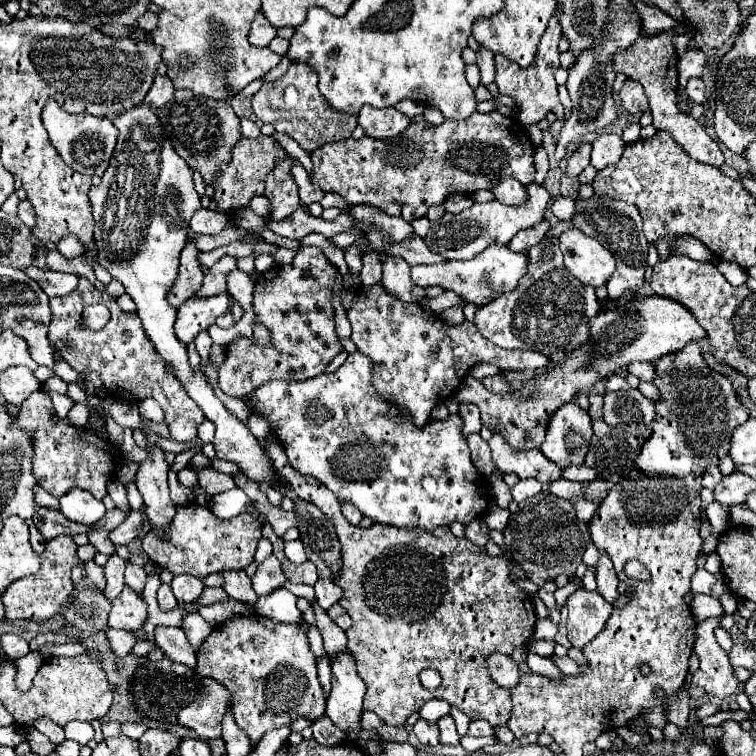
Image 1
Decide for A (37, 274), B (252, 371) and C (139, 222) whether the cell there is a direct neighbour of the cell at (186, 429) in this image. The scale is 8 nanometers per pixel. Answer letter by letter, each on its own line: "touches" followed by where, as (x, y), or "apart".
A: touches (69, 293)
B: apart
C: touches (168, 368)

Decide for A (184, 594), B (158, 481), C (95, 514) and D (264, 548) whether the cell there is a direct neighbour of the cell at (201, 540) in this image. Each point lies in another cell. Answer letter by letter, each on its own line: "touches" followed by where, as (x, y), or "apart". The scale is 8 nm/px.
A: touches (191, 574)
B: touches (171, 519)
C: apart
D: touches (256, 548)

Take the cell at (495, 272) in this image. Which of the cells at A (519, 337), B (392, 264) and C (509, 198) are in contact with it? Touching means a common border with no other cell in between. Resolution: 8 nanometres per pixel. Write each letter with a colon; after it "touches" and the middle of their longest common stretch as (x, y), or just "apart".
A: touches (514, 288)
B: touches (412, 280)
C: apart

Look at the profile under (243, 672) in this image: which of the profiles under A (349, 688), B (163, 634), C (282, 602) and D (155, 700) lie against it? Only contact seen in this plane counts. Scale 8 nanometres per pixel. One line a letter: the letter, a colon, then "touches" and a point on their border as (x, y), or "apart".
A: touches (325, 704)
B: touches (196, 660)
C: touches (277, 621)
D: touches (220, 683)

